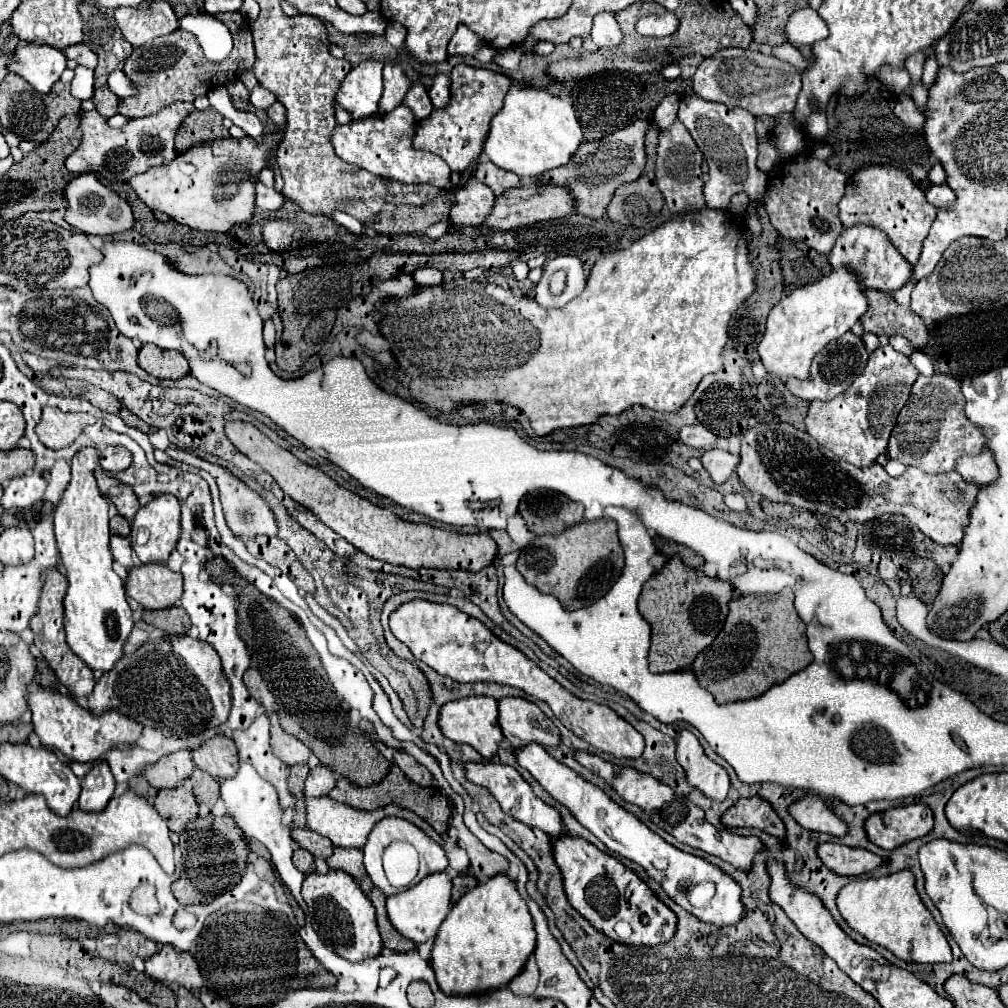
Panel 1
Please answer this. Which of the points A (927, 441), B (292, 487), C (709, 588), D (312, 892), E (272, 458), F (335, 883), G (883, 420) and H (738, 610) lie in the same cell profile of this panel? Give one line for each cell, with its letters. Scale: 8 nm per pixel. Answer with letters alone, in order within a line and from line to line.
A
B E
C
D F
G
H

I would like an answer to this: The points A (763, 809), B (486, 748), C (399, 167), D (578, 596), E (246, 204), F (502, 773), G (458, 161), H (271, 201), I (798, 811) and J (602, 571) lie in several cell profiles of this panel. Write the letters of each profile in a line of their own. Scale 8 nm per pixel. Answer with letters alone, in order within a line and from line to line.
A
B
C
D J
E
F
G
H
I

